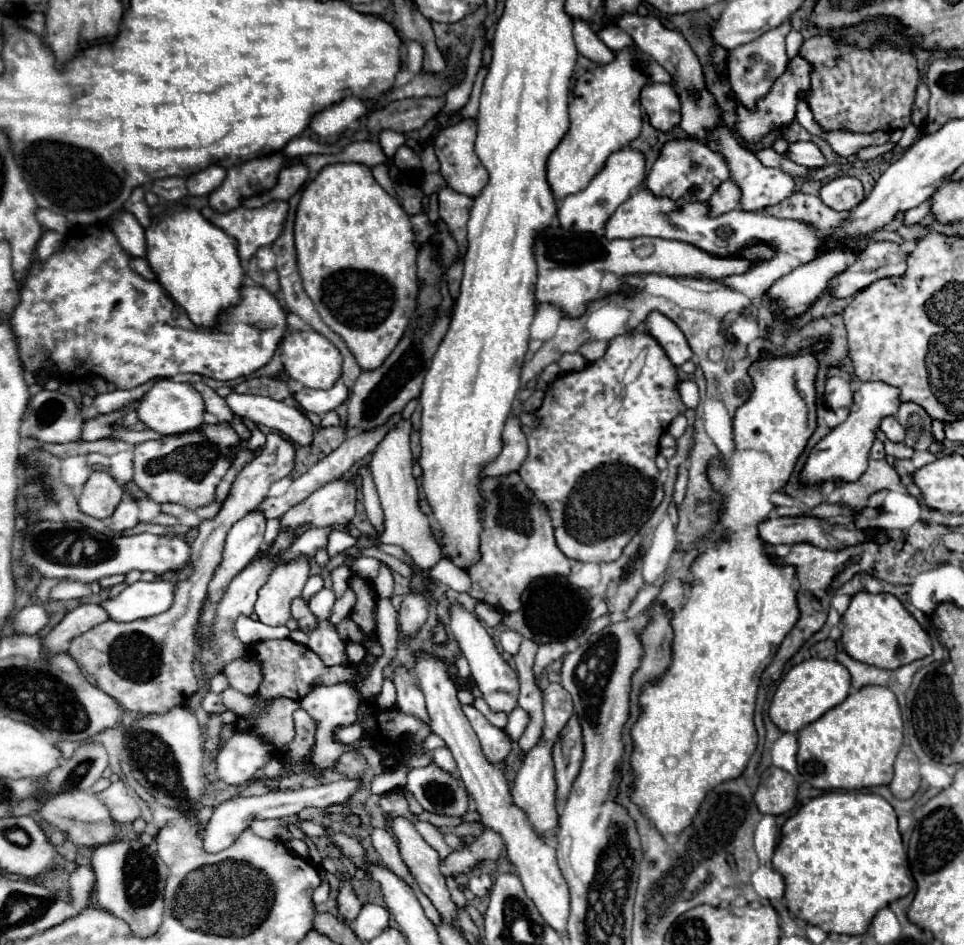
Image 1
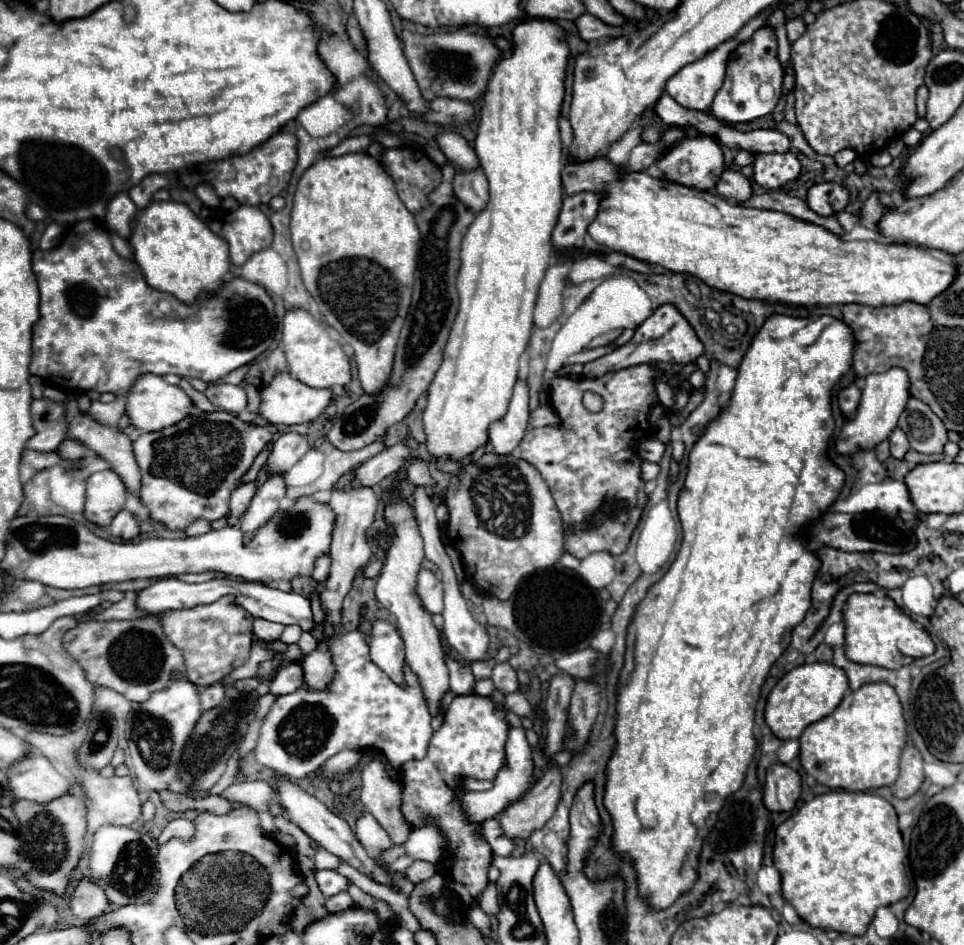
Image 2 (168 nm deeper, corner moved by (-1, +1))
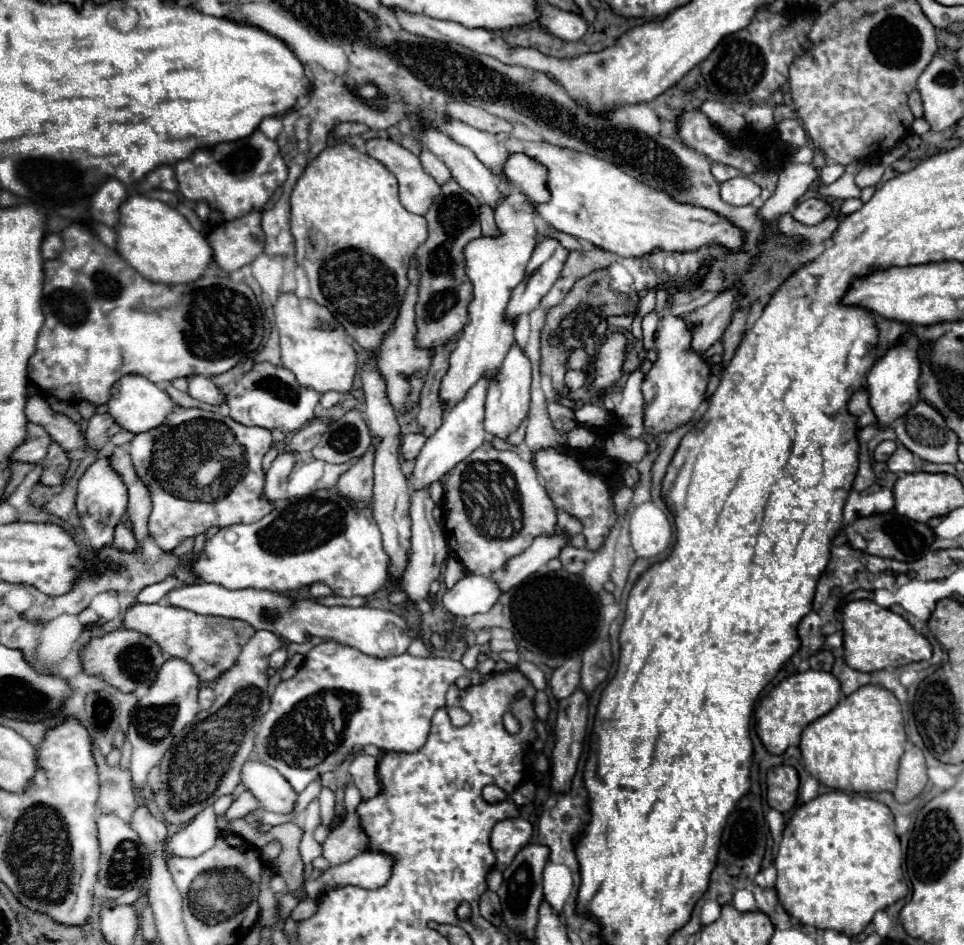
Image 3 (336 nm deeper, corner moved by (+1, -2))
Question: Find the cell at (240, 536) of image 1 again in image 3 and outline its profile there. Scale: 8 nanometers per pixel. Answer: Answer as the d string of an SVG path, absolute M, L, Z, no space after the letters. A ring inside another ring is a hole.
M282 450L272 462L270 470L266 472L266 486L264 486L266 496L270 500L282 500L286 496L286 480L296 464L296 458L298 458L298 452Z

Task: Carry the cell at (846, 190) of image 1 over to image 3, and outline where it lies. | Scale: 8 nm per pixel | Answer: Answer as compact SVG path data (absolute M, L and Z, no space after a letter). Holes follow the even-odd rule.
M808 198L808 200L800 202L794 208L792 218L798 220L798 222L802 222L802 224L810 224L812 226L812 224L822 222L830 212L832 212L832 208L826 202L818 200L818 198Z

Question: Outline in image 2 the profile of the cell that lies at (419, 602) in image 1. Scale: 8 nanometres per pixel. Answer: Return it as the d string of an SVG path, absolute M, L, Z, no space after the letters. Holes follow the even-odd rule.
M420 569L416 593L420 593L420 601L424 601L424 609L428 609L430 615L442 613L442 583L432 571Z

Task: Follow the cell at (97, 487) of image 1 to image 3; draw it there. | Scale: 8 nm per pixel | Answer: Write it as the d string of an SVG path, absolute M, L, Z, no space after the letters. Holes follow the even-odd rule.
M98 458L78 480L78 496L76 508L82 520L82 528L90 540L90 546L98 552L104 546L110 546L114 540L114 528L120 524L128 504L128 490L118 472L110 466L110 458Z

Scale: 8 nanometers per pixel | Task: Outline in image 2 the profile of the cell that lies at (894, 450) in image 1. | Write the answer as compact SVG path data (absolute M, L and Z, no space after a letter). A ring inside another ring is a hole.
M908 451L906 453L906 457L904 457L904 461L910 465L910 467L914 467L914 465L920 465L920 463L930 463L930 461L942 461L944 459L944 455L924 455L924 453L916 453L916 451Z

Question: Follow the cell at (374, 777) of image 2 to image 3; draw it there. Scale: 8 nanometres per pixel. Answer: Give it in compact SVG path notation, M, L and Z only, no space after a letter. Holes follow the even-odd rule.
M356 754L354 760L350 762L350 774L352 780L356 782L358 790L362 792L362 798L374 798L380 792L378 780L376 780L376 766L378 766L378 758L370 756L370 754Z

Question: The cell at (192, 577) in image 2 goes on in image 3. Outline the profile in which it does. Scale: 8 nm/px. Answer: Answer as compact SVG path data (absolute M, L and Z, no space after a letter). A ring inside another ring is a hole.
M166 578L164 582L158 582L158 584L152 584L148 588L144 588L140 594L138 594L138 602L160 602L162 596L166 596L172 588L176 588L180 582L176 578Z

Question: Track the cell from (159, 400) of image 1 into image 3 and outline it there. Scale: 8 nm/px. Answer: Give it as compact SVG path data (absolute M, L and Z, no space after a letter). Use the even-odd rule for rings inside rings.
M138 374L122 376L114 384L112 396L110 396L106 406L108 406L108 414L114 418L114 422L120 424L124 430L134 432L134 434L160 426L166 420L166 416L174 410L172 398L164 390L160 390L156 384L152 384L150 380L146 380L144 376L138 376Z

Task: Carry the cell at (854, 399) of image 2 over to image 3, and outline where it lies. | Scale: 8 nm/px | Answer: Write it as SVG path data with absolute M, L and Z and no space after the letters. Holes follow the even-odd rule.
M858 390L850 402L848 402L848 410L850 414L854 414L858 418L858 424L860 426L870 426L876 422L876 416L868 404L868 392L866 390Z

